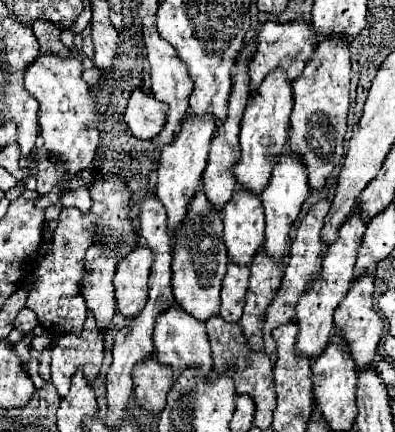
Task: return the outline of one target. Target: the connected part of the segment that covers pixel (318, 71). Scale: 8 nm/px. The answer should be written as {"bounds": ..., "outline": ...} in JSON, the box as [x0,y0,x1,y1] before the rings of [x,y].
{"bounds":[289,37,349,191],"outline":[[[327,37],[315,49],[301,77],[293,81],[295,105],[291,113],[289,149],[301,157],[307,169],[309,189],[313,191],[325,187],[329,175],[343,157],[343,137],[347,131],[349,113],[349,67],[349,43],[343,39]]]}

